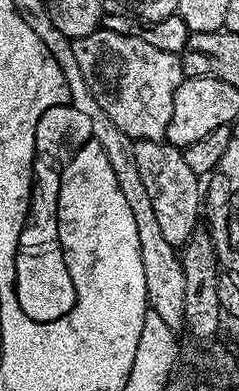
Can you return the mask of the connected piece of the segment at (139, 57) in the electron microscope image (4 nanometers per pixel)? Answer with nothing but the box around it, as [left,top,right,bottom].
[72,28,182,142]

